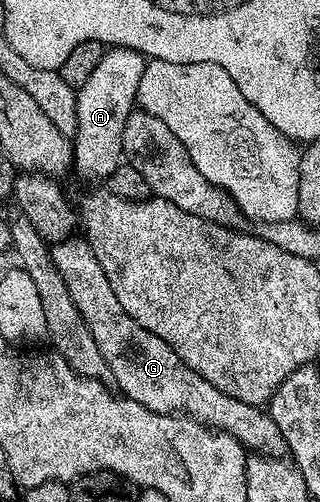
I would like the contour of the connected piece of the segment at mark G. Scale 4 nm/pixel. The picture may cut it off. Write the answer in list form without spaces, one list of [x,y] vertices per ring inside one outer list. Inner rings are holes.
[[[75,235],[66,241],[57,242],[51,248],[50,254],[60,275],[64,275],[68,295],[72,295],[72,303],[76,303],[76,311],[84,315],[84,323],[88,323],[92,331],[92,339],[96,339],[96,347],[100,347],[100,355],[104,355],[104,363],[108,363],[114,376],[113,384],[121,396],[148,407],[148,411],[192,417],[200,424],[218,430],[219,433],[232,435],[247,451],[253,451],[255,454],[282,455],[287,452],[284,439],[280,435],[280,427],[276,427],[269,412],[263,411],[259,406],[249,405],[240,399],[224,395],[216,387],[212,387],[212,383],[208,383],[204,375],[192,371],[192,367],[188,367],[188,363],[184,363],[184,359],[180,359],[180,355],[176,355],[176,351],[172,351],[172,347],[164,343],[164,339],[144,331],[144,327],[140,327],[140,323],[136,323],[136,319],[132,319],[132,315],[128,315],[128,311],[120,307],[120,299],[116,299],[116,291],[112,291],[112,283],[108,283],[108,275],[104,275],[104,267],[100,267],[85,236]]]

